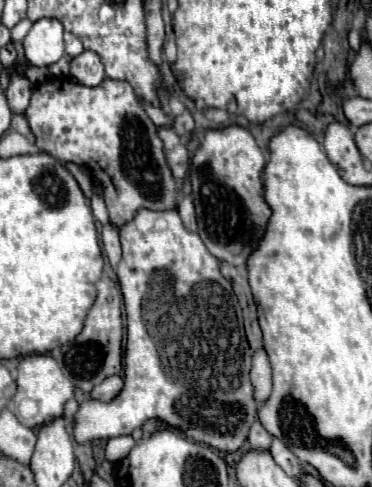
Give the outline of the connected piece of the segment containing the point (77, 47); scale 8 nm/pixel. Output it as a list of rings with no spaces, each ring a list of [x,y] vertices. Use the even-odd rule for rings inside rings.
[[[64,32],[64,44],[66,44],[66,54],[68,55],[68,61],[78,56],[78,54],[82,54],[84,52],[84,46],[82,46],[82,42],[72,34],[72,32]]]

